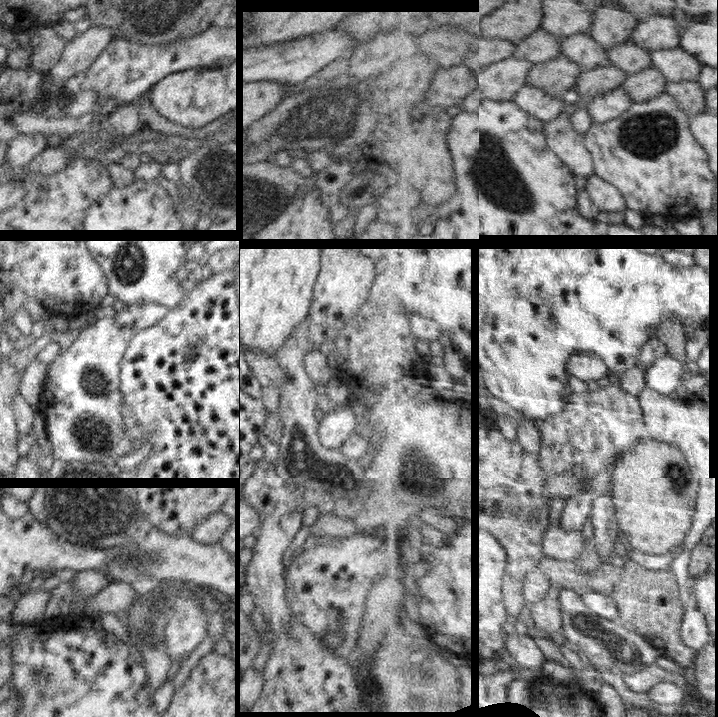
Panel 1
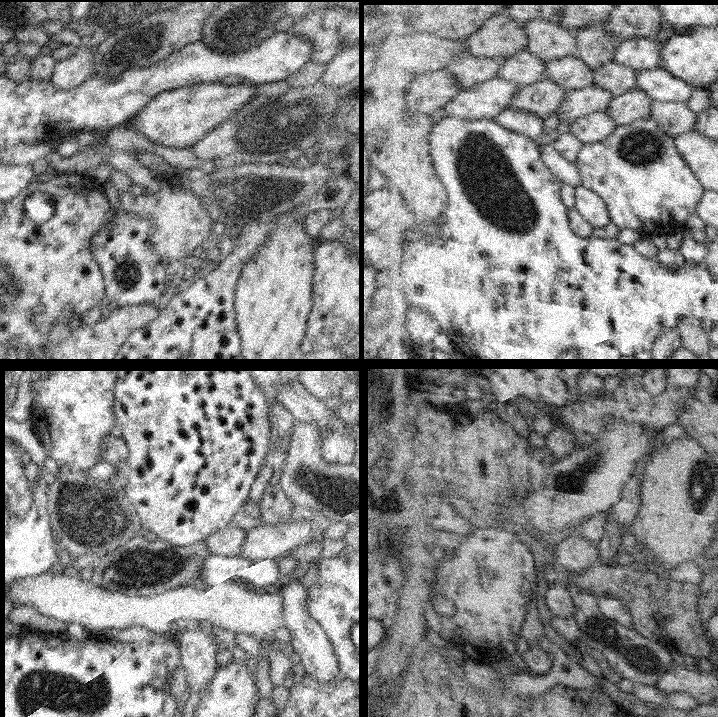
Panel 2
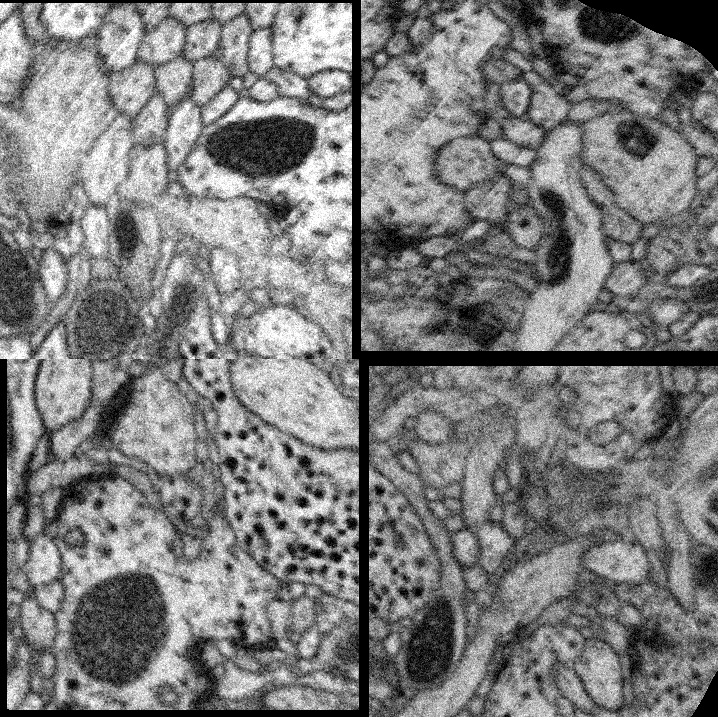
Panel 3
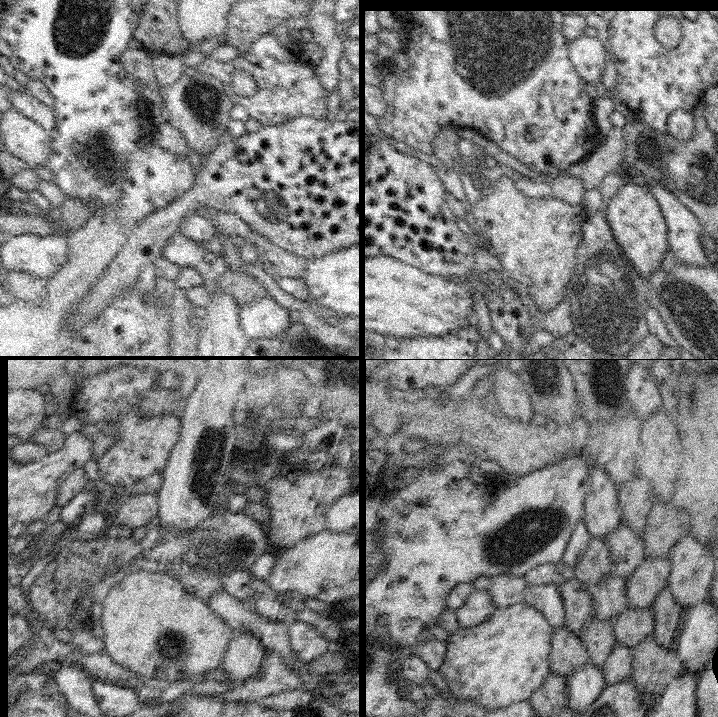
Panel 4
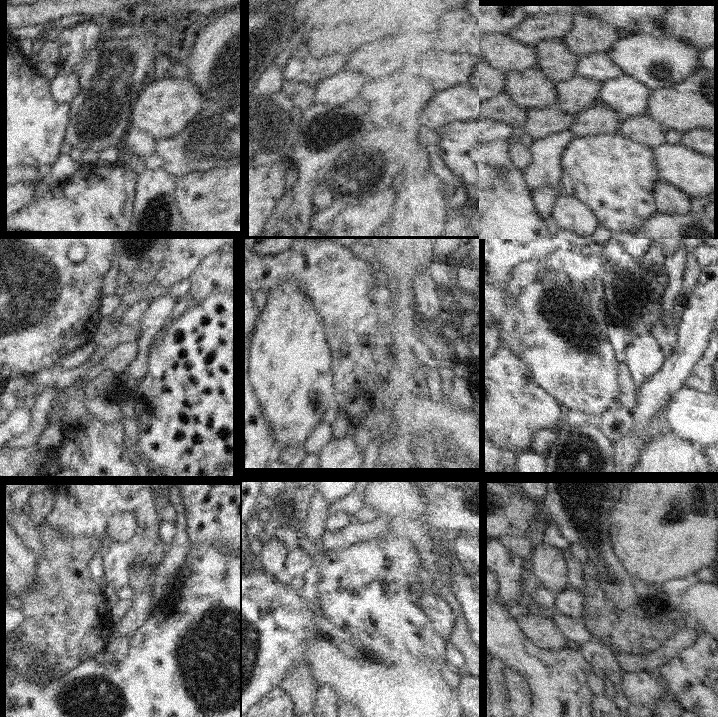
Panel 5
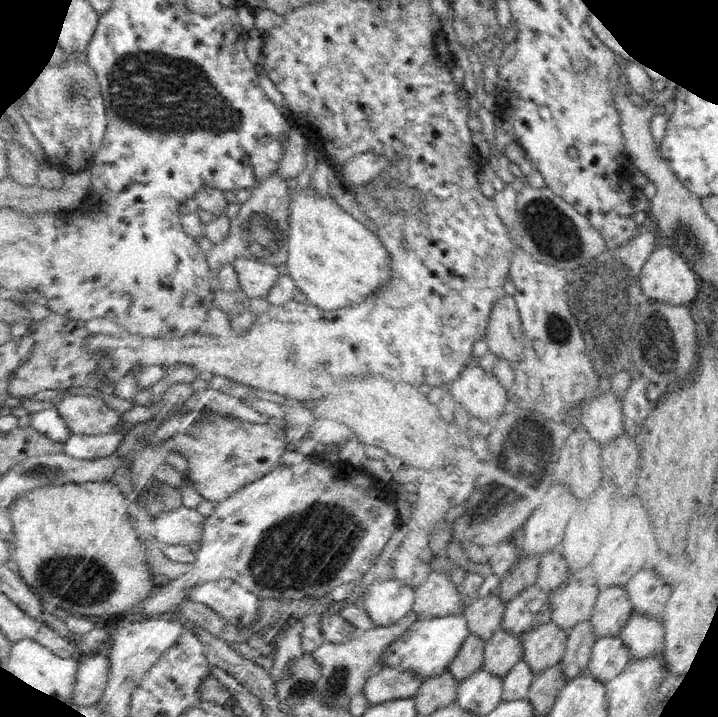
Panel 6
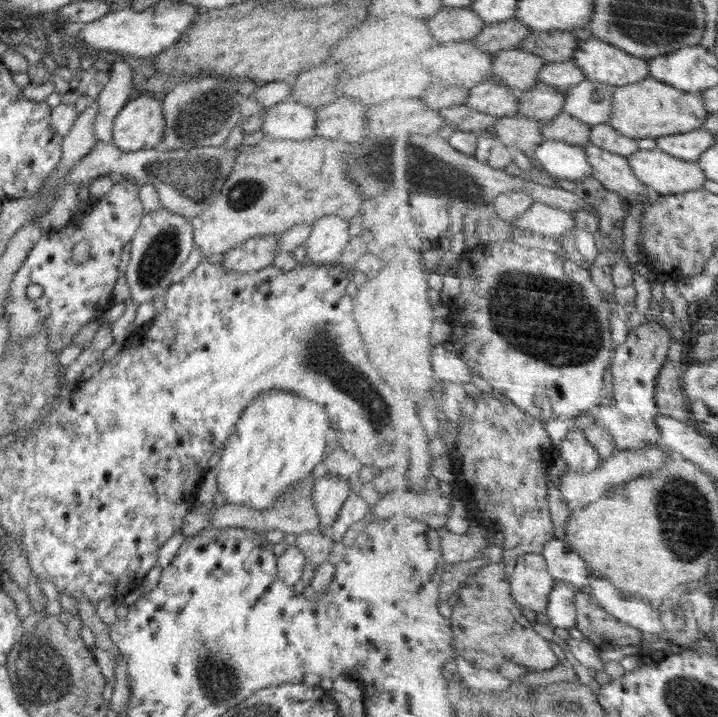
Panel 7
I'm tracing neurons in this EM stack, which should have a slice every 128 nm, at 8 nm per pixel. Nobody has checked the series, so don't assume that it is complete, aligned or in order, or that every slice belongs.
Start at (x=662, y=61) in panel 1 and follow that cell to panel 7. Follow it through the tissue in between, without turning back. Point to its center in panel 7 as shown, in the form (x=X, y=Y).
(x=593, y=102)

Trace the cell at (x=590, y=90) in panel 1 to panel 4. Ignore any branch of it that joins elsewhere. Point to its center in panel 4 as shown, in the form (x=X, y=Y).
(x=576, y=603)

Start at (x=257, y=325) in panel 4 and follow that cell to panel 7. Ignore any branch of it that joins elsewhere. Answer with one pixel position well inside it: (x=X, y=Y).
(x=329, y=495)

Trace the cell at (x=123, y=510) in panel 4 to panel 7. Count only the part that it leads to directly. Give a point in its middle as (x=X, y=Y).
(x=533, y=585)

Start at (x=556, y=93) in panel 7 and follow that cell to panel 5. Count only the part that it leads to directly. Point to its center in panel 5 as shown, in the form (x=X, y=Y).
(x=577, y=95)

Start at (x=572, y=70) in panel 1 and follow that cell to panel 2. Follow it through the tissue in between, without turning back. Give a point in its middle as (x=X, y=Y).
(x=545, y=100)

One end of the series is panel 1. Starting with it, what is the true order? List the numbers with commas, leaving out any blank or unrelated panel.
1, 2, 3, 4, 5, 6, 7

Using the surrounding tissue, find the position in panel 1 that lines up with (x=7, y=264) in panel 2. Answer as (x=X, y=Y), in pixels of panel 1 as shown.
(x=16, y=258)

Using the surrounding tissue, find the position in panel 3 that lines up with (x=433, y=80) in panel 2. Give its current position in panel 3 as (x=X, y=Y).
(x=140, y=149)

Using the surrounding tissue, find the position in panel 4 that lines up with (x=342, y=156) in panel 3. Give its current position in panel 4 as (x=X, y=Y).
(x=444, y=550)

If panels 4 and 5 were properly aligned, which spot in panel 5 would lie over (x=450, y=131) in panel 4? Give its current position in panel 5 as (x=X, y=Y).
(x=102, y=315)

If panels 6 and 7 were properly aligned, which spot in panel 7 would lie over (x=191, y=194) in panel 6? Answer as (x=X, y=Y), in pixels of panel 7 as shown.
(x=290, y=583)

